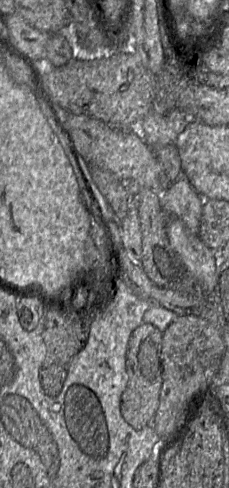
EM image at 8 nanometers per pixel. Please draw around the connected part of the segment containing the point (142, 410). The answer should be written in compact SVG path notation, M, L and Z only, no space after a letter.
M142 323L131 334L126 352L126 372L128 383L121 397L121 415L135 430L152 426L159 407L162 386L162 337L163 333L155 326Z

